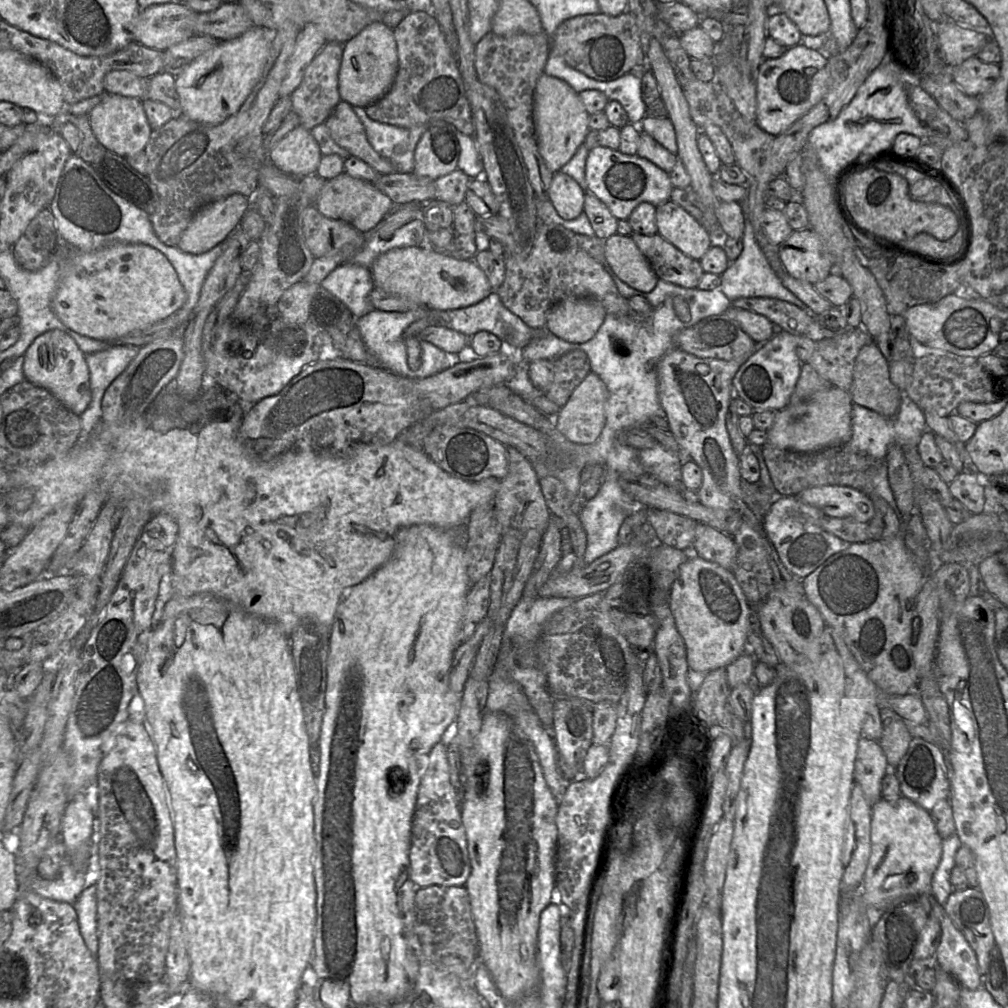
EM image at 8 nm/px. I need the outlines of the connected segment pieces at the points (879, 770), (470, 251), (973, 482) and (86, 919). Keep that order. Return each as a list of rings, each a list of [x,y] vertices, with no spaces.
[[[861,736],[855,761],[855,782],[857,782],[870,803],[882,798],[882,780],[890,770],[880,744]]]
[[[465,201],[455,206],[452,225],[454,228],[454,238],[446,248],[434,249],[455,259],[473,260],[478,252],[475,244],[475,218],[476,214]]]
[[[973,469],[959,472],[949,484],[953,497],[959,500],[972,514],[984,511],[984,485],[981,476]]]
[[[97,883],[86,887],[74,902],[80,934],[93,956],[99,947],[97,929]]]

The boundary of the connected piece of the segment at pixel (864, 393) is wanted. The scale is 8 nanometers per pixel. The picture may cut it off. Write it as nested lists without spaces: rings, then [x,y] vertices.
[[[874,342],[859,352],[849,390],[854,404],[869,408],[884,417],[897,414],[903,392],[890,380],[889,362]]]

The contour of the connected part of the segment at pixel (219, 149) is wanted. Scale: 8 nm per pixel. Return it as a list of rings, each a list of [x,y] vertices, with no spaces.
[[[286,20],[275,32],[270,56],[263,76],[255,85],[239,110],[216,125],[207,125],[192,121],[184,116],[175,116],[172,120],[152,130],[144,152],[147,156],[146,176],[155,185],[159,202],[154,213],[149,215],[157,237],[168,246],[176,246],[181,234],[188,227],[198,210],[212,202],[224,199],[232,194],[241,194],[248,198],[258,185],[259,168],[267,161],[267,151],[263,147],[263,125],[279,101],[279,90],[287,72],[287,63],[294,52],[301,26]]]

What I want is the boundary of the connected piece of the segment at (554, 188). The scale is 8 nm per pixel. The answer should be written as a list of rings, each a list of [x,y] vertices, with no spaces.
[[[555,173],[548,189],[548,199],[560,217],[573,220],[583,212],[586,192],[571,176]]]

